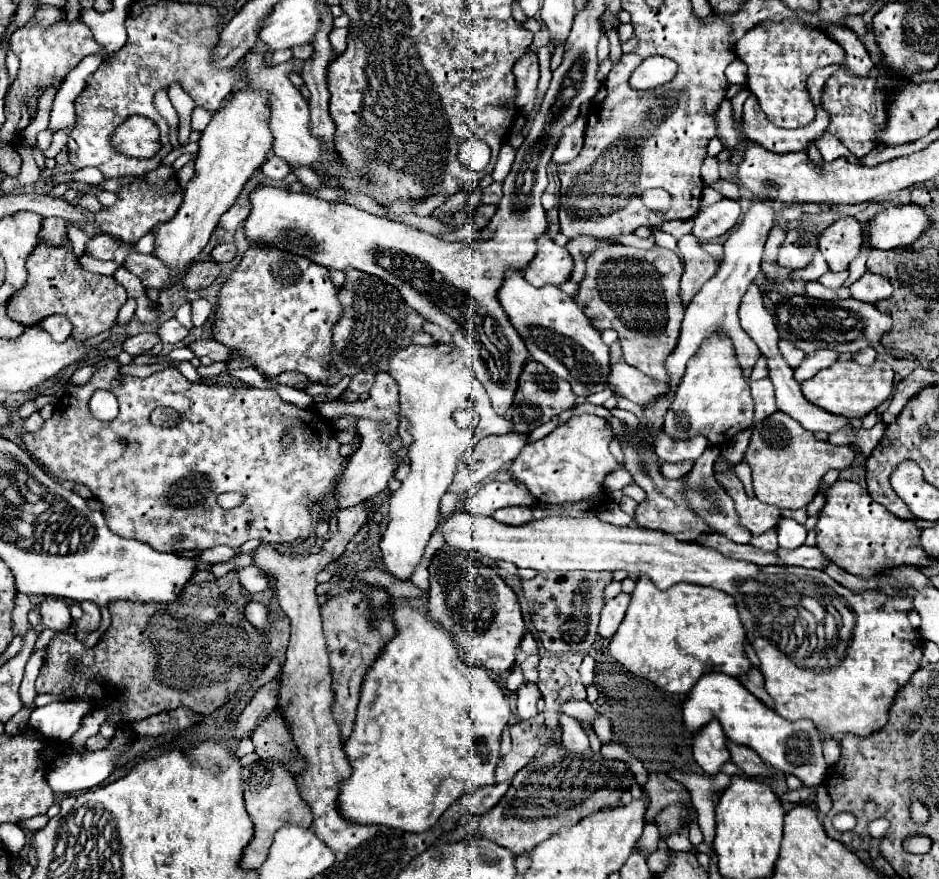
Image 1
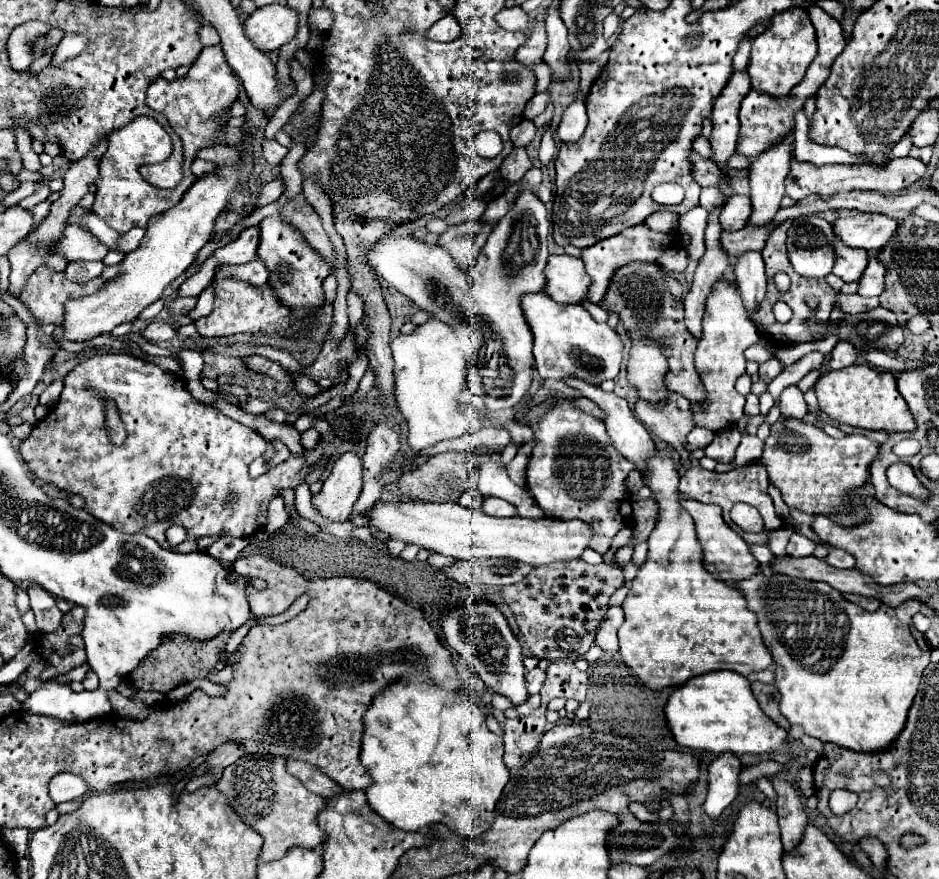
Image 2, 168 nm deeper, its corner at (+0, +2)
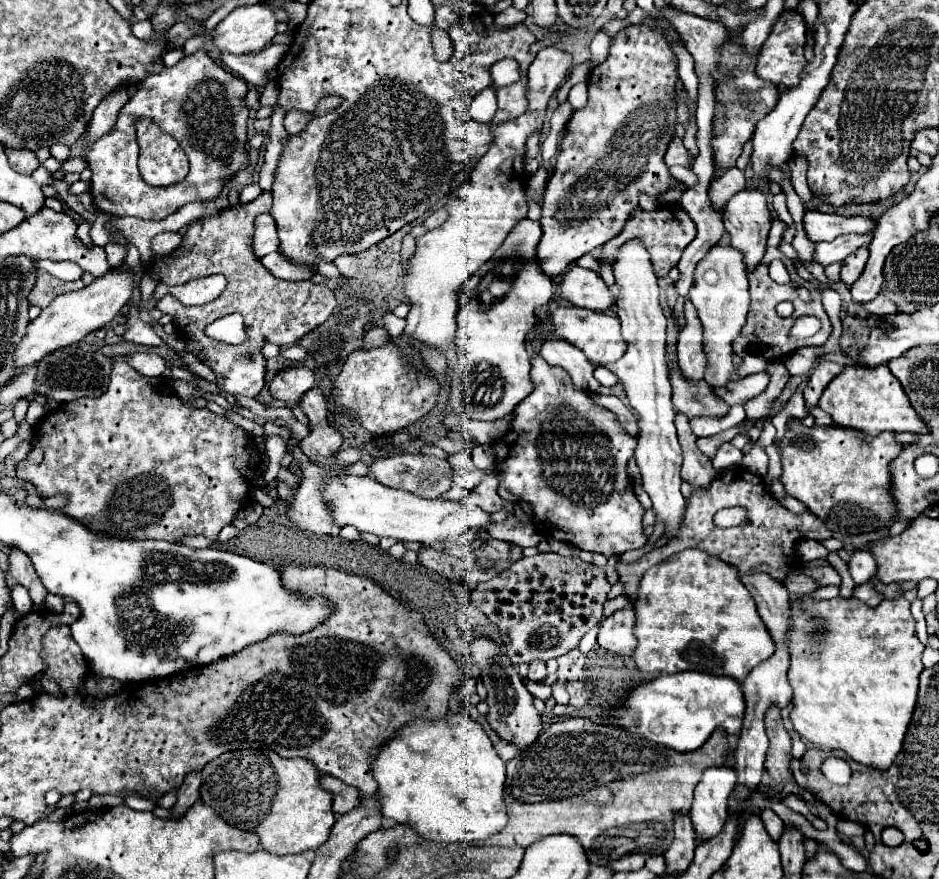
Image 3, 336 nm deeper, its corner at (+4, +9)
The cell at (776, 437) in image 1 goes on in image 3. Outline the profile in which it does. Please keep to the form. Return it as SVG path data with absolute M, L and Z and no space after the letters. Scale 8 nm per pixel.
M792 422L778 448L782 458L780 480L786 492L818 516L828 530L842 536L866 534L888 528L896 518L898 512L890 494L892 476L888 466L904 446L892 432L868 438L856 434L856 430L842 430L840 426L806 428Z

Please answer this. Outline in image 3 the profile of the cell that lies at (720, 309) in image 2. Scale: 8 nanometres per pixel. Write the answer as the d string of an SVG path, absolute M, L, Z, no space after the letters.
M716 244L708 254L696 264L694 284L690 288L690 300L698 310L700 322L704 326L704 352L708 354L708 368L704 380L712 388L728 384L730 374L734 372L732 364L732 340L740 336L740 330L746 322L750 294L748 294L748 268L740 250L730 244Z

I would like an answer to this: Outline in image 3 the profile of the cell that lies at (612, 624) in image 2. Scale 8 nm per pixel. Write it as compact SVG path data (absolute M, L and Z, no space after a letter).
M632 606L608 616L600 626L600 634L598 634L600 648L620 656L632 656L636 648L634 624L636 624L636 614Z

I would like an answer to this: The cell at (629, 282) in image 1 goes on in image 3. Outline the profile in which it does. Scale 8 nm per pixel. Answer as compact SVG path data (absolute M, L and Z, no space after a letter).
M670 354L672 358L672 390L674 390L674 396L672 396L672 402L674 402L674 408L682 414L686 414L688 418L694 418L694 416L712 416L712 418L718 418L718 416L726 416L728 414L728 406L724 400L716 398L716 394L712 392L712 388L702 380L702 382L688 382L682 378L680 374L680 368L678 368L678 362L676 362L676 356Z

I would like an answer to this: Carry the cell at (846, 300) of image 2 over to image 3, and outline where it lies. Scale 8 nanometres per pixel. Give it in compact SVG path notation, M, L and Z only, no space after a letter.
M878 294L872 302L864 304L864 308L866 308L868 312L876 314L876 316L888 316L888 314L898 314L898 312L900 312L898 306L896 306L890 298L886 298L886 296L882 296L882 294Z

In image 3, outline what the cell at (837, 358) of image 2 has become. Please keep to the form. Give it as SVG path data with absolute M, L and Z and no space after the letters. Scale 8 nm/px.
M820 360L814 374L810 376L806 388L804 388L804 400L806 400L806 410L812 410L814 406L818 406L818 400L824 392L824 388L832 382L832 378L836 378L842 372L840 364L834 364L830 360Z

